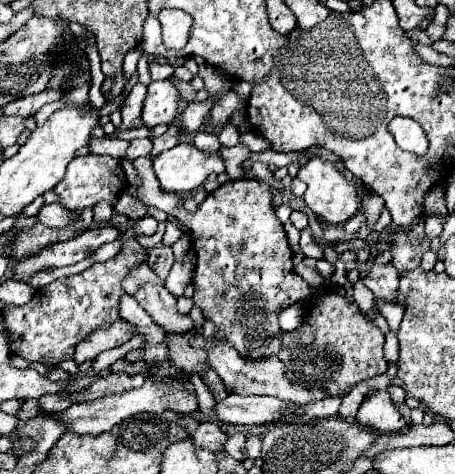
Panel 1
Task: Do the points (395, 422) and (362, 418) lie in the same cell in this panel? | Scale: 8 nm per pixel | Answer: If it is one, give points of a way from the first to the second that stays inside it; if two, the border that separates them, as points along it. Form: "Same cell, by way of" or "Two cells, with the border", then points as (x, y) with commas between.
Same cell, by way of (379, 410)

